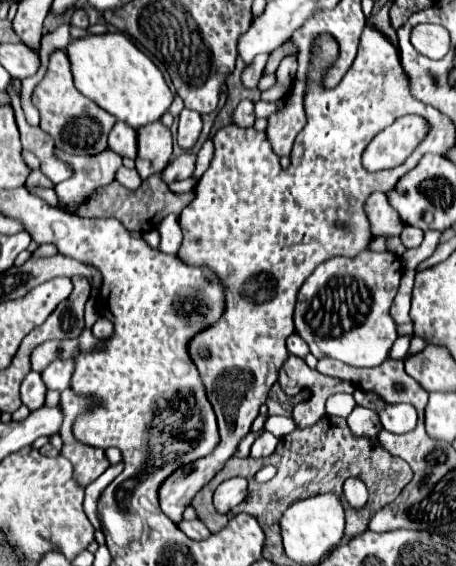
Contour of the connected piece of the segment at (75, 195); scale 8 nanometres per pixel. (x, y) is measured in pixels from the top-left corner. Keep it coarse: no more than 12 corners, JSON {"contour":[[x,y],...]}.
{"contour":[[56,149],[74,169],[54,187],[60,207],[74,213],[80,197],[114,181],[122,157],[110,149],[76,157]]}

